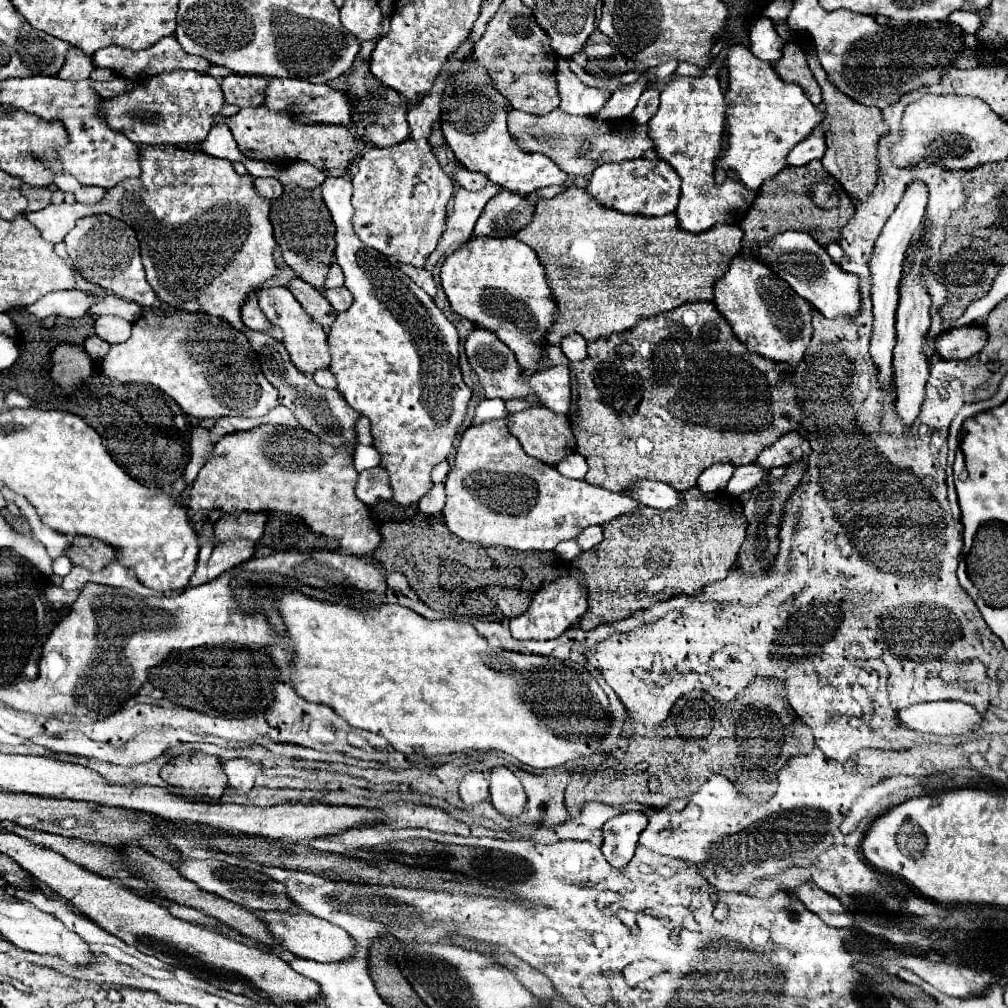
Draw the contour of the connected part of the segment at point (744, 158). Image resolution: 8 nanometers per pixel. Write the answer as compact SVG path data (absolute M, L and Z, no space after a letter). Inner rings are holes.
M734 45L728 53L730 87L726 91L726 131L728 145L716 159L716 169L734 171L740 183L754 191L766 179L786 167L786 157L794 145L804 141L824 119L824 113L804 95L800 85L780 79L772 63L752 57L750 49Z

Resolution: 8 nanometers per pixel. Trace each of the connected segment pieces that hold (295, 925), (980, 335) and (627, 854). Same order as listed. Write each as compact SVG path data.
M256 913L256 915L268 925L268 929L272 929L276 941L280 941L284 949L292 951L294 955L302 959L312 959L320 963L330 963L330 961L336 963L336 961L346 961L358 949L356 941L342 927L332 925L330 921L324 921L314 915L308 915L308 913Z
M968 325L950 329L936 339L936 351L944 359L968 359L982 351L988 341L988 333L982 325Z
M638 811L622 813L606 821L602 853L612 867L624 869L630 863L630 859L634 857L634 849L638 845L638 837L646 823L648 819L644 817L644 813Z

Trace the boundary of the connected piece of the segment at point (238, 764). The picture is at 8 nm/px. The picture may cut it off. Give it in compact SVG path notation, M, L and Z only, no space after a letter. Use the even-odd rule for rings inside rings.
M232 759L224 765L224 773L228 777L228 787L248 793L254 787L254 779L260 773L260 765L254 765L246 759Z

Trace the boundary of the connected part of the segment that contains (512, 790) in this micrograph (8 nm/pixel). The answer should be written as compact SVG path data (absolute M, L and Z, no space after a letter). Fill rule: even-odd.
M506 767L490 771L490 801L508 819L522 815L526 807L526 793L520 779Z

